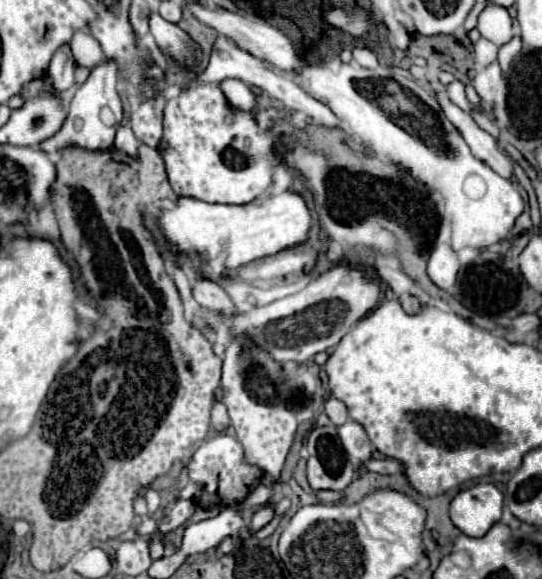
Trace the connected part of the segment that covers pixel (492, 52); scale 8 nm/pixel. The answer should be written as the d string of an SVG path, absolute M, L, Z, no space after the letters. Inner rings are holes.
M478 40L474 46L472 46L472 54L474 54L474 60L476 60L476 66L482 68L482 66L488 66L490 62L496 60L496 52L498 52L498 46L490 40Z

